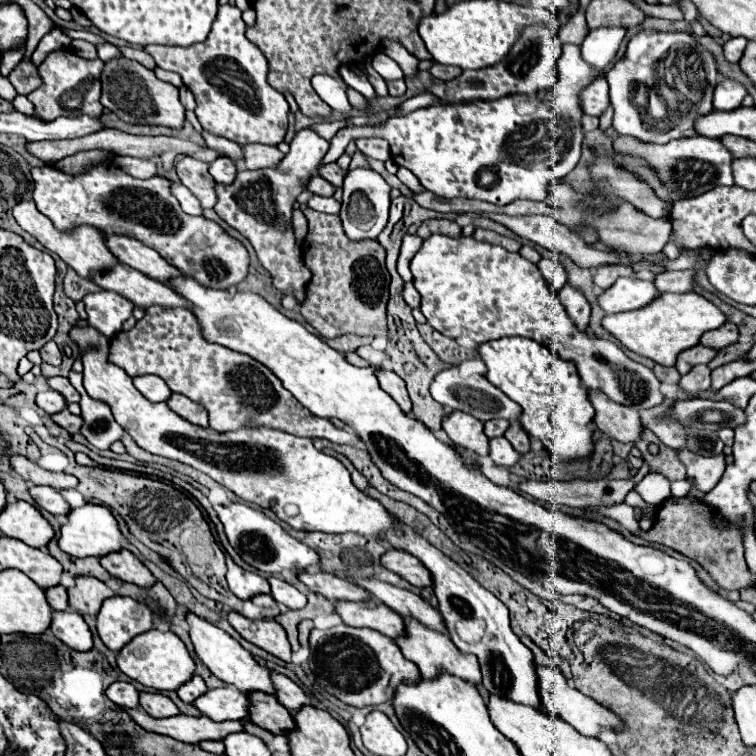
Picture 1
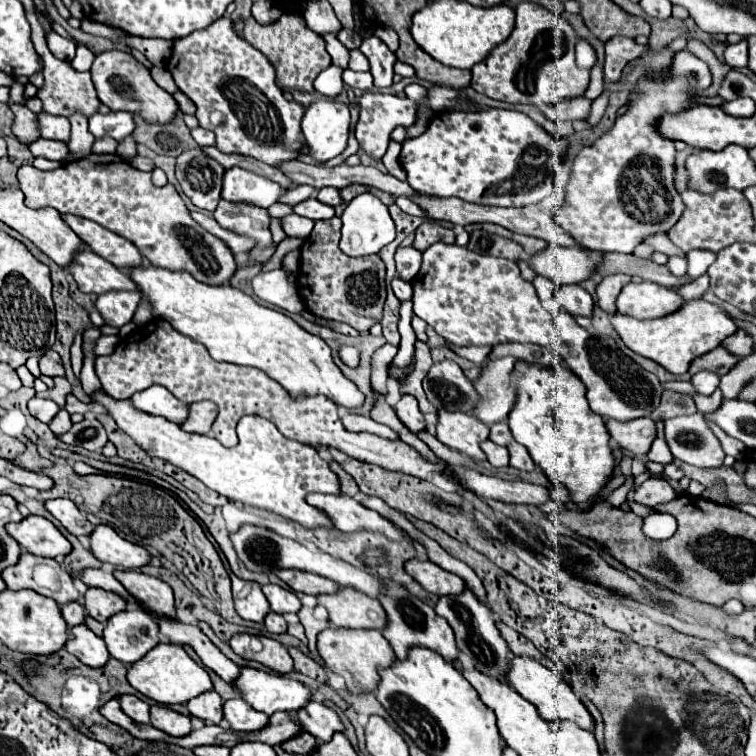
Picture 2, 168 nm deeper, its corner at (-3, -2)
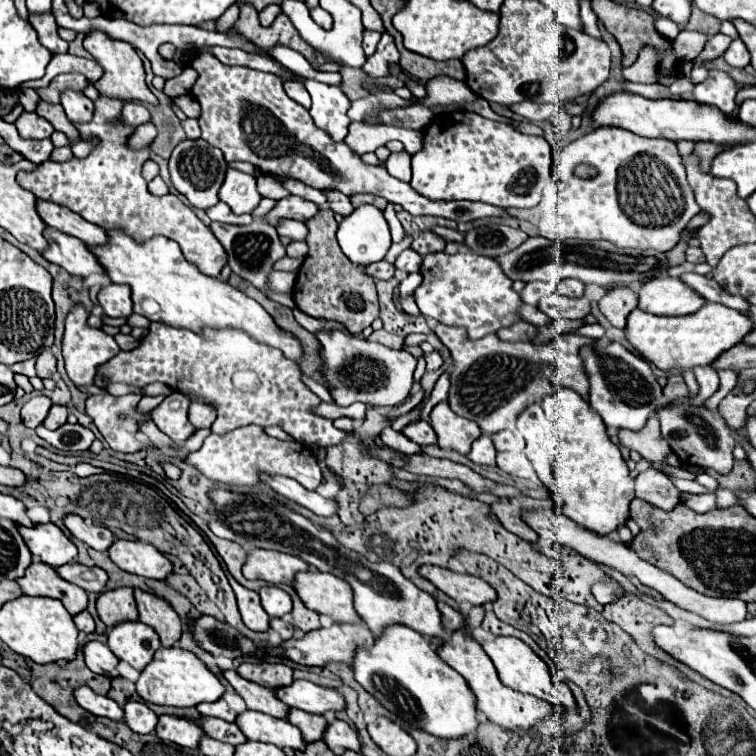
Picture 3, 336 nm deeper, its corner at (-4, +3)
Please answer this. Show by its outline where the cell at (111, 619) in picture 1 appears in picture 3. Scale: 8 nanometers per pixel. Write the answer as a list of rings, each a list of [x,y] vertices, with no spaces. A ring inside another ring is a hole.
[[[136,621],[112,627],[108,633],[108,647],[120,661],[126,661],[136,671],[142,671],[162,645],[152,627]]]

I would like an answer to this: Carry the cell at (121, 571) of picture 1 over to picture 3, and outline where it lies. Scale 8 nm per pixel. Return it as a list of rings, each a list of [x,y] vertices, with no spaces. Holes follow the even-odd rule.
[[[134,591],[140,621],[150,625],[164,647],[174,647],[182,635],[182,621],[174,613],[174,609],[154,593],[144,593],[144,591]]]

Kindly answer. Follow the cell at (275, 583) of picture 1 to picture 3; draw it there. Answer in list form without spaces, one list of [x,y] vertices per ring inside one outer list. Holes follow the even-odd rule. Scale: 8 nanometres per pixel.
[[[276,585],[262,587],[258,591],[258,595],[260,595],[264,611],[270,617],[284,617],[286,613],[292,611],[292,599],[290,599],[290,595],[286,591],[282,591],[280,587],[276,587]]]

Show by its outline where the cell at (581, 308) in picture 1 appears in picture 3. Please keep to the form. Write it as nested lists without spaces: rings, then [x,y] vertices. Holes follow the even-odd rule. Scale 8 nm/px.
[[[562,279],[558,283],[558,293],[564,297],[582,297],[584,295],[584,283],[578,279]]]

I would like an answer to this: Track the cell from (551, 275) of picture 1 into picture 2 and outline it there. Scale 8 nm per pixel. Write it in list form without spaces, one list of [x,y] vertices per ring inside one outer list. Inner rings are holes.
[[[535,276],[533,284],[535,284],[537,294],[539,294],[539,298],[541,298],[543,302],[545,302],[545,300],[551,300],[551,298],[555,296],[555,292],[557,292],[557,286],[555,286],[549,278],[545,278],[545,276]]]

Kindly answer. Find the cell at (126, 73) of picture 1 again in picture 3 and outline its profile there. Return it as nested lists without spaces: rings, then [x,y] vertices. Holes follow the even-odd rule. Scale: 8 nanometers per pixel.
[[[90,31],[84,37],[84,49],[104,67],[102,79],[96,81],[96,89],[100,91],[100,95],[116,97],[116,99],[122,99],[122,101],[142,101],[142,103],[156,105],[158,99],[152,95],[152,91],[146,87],[146,81],[144,81],[146,75],[144,75],[142,59],[138,57],[136,49],[130,43],[110,39],[102,31]]]

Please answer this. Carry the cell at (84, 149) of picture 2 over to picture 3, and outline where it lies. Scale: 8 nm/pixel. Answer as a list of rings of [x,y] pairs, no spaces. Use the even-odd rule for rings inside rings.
[[[66,89],[60,99],[60,105],[64,107],[66,117],[74,123],[84,123],[92,119],[92,101],[84,93]]]

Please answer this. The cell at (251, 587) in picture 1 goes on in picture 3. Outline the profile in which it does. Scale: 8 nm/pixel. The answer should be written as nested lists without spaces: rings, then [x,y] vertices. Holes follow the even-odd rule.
[[[234,579],[230,581],[230,585],[236,593],[238,609],[240,609],[244,625],[252,631],[268,631],[270,629],[270,617],[268,617],[268,613],[264,613],[262,605],[260,605],[260,599],[258,599],[258,593],[242,587]]]

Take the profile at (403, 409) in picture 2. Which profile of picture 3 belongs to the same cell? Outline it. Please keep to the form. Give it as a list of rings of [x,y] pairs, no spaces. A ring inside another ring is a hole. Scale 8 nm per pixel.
[[[426,421],[410,423],[410,425],[406,425],[406,427],[402,429],[402,433],[404,433],[410,441],[418,443],[420,447],[436,445],[436,433],[434,433],[434,429],[430,427],[430,423],[426,423]]]

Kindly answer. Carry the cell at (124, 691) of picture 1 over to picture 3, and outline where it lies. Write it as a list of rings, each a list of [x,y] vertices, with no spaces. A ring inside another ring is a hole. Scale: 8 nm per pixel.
[[[130,701],[130,703],[124,707],[124,721],[128,723],[128,727],[130,727],[134,733],[146,735],[146,733],[152,733],[152,731],[156,729],[158,717],[156,717],[156,713],[150,711],[142,701]]]

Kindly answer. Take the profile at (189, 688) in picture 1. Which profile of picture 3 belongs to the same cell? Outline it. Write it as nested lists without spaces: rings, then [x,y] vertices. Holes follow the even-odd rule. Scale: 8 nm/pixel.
[[[224,699],[220,701],[214,701],[214,703],[204,703],[204,705],[196,705],[196,709],[200,711],[200,715],[206,715],[206,717],[218,717],[218,719],[224,719],[224,721],[236,721],[238,713],[234,709],[230,709],[226,705]]]

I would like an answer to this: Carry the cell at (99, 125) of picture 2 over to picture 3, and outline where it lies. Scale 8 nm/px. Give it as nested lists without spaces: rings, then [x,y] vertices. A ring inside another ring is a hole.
[[[126,103],[122,109],[122,121],[126,125],[138,127],[138,125],[150,121],[150,111],[142,103]]]

